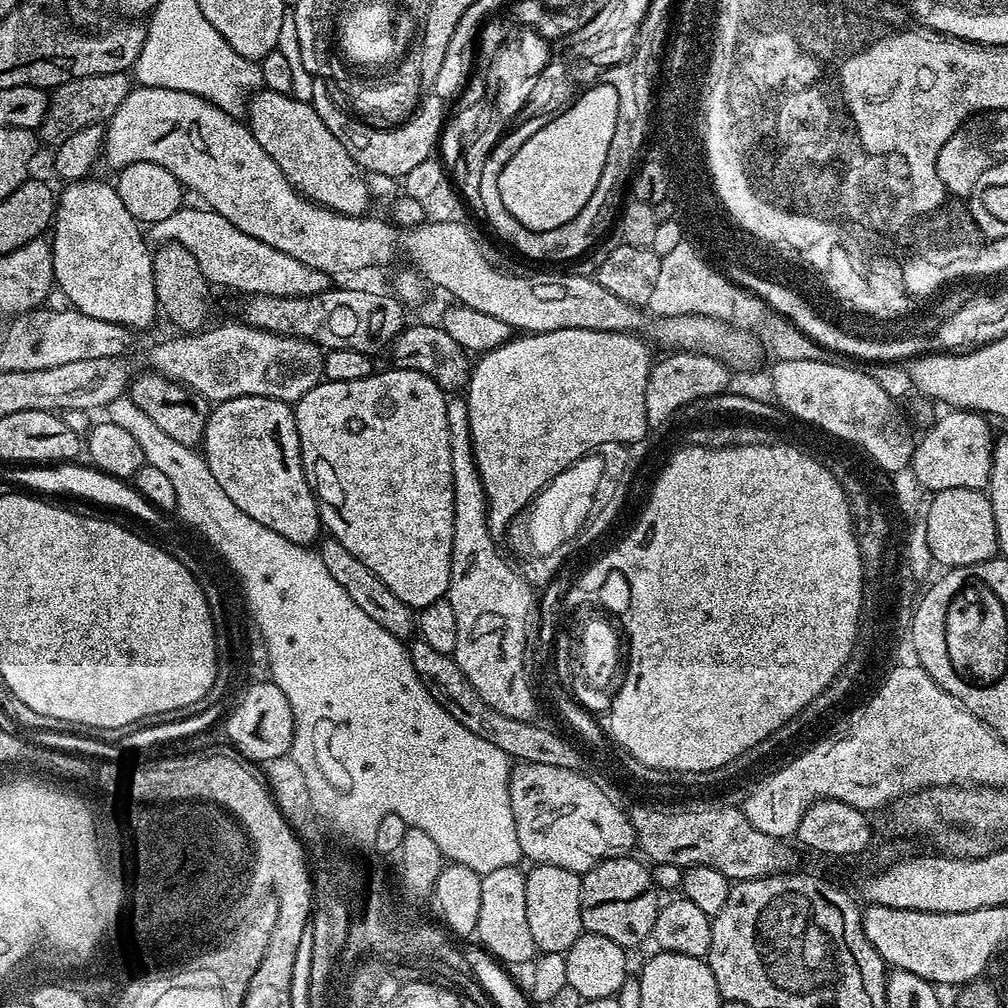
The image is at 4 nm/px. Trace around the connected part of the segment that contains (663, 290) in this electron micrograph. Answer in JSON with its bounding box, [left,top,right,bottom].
[646,240,739,319]

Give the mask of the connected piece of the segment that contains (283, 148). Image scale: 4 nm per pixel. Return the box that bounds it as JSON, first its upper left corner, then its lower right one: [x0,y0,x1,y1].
[246,90,370,216]

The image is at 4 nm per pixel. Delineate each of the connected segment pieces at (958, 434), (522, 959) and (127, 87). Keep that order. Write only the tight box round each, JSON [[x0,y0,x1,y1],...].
[[910,410,994,494],[475,866,538,966],[38,72,134,144]]

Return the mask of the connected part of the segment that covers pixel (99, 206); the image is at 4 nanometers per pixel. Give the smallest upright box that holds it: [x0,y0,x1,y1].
[51,178,158,330]

